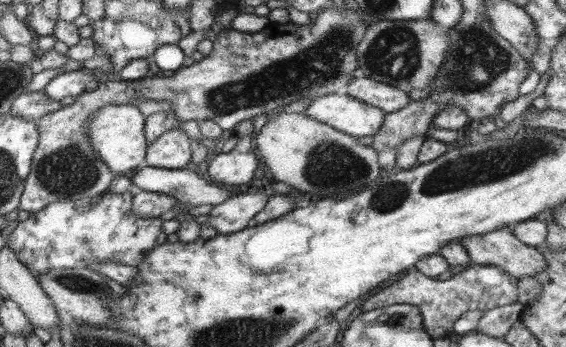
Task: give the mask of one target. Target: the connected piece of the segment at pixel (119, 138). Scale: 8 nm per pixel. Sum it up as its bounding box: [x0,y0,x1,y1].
[87,105,149,175]

